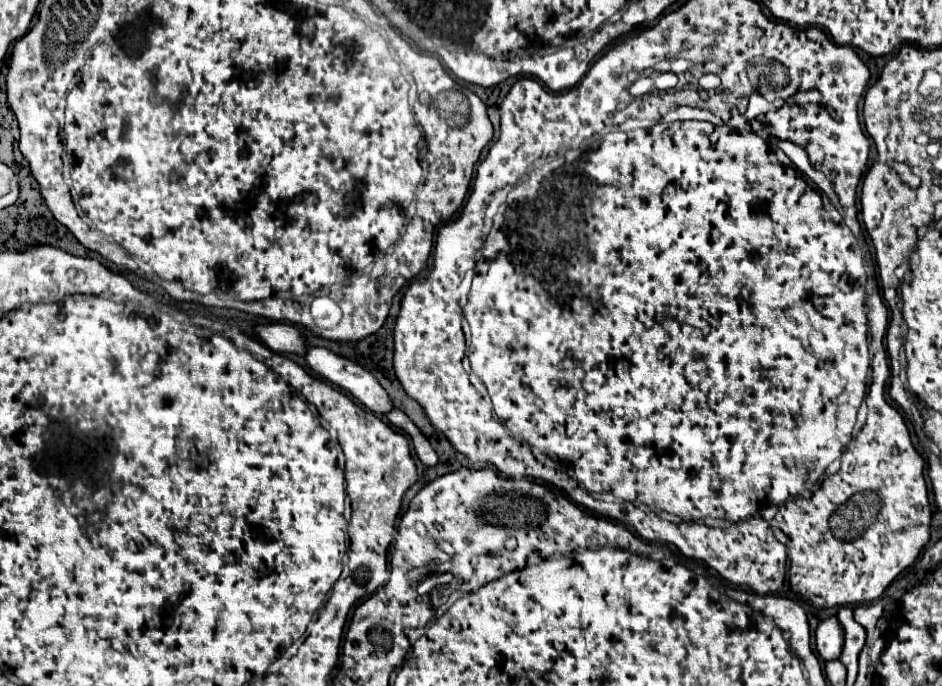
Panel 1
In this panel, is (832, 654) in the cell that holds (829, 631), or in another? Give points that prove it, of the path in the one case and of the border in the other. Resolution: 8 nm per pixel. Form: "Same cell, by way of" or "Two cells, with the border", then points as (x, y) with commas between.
Same cell, by way of (832, 642)

